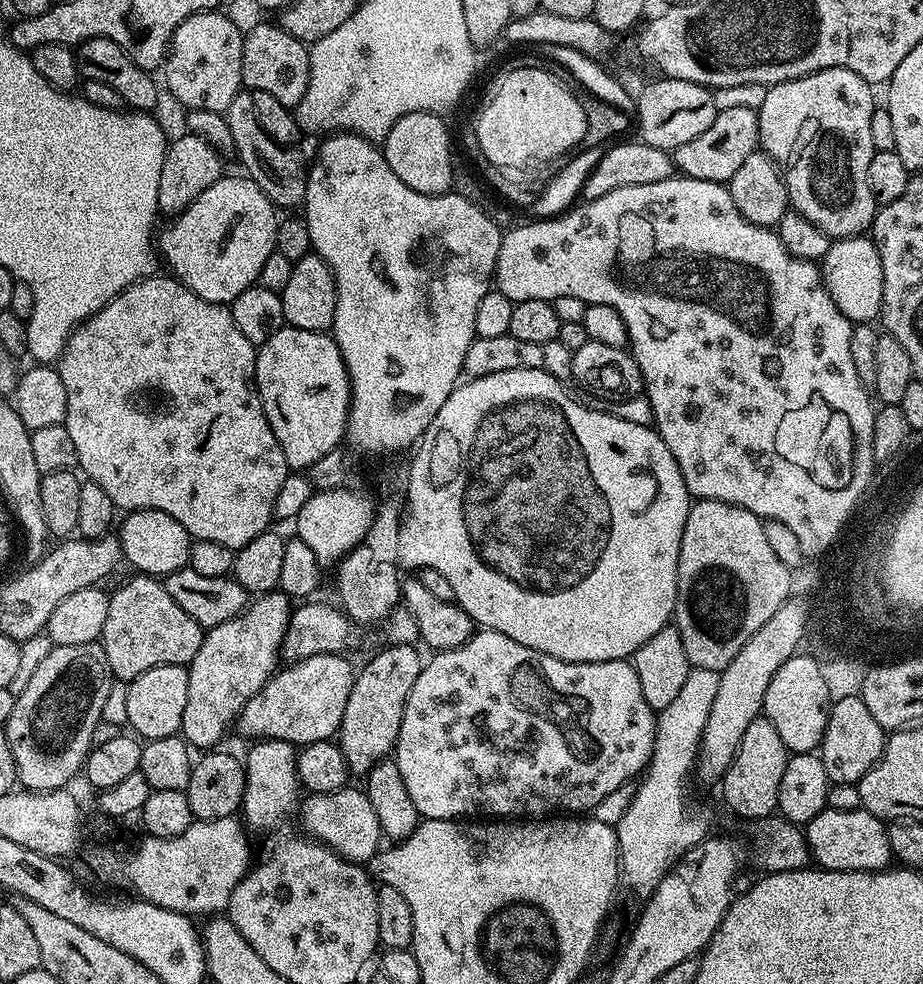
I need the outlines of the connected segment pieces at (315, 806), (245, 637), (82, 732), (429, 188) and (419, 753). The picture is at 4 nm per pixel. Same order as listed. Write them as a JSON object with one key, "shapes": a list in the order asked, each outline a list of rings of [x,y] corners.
{"shapes":[[[[353,786],[339,788],[336,792],[317,792],[303,797],[298,809],[298,820],[304,823],[303,831],[328,848],[332,848],[344,860],[361,866],[367,865],[381,851],[382,833],[378,814],[370,806],[367,791],[360,792]]],[[[266,592],[257,595],[243,612],[230,618],[230,622],[205,631],[198,654],[194,654],[191,664],[187,665],[190,690],[186,694],[186,710],[180,727],[193,749],[215,749],[224,731],[235,725],[246,702],[254,698],[277,671],[293,611],[293,601],[283,592]]],[[[99,642],[82,646],[62,646],[57,644],[48,656],[38,662],[26,690],[18,693],[14,710],[10,710],[8,723],[2,731],[8,736],[10,750],[16,763],[16,779],[29,792],[53,792],[59,788],[68,788],[75,776],[81,775],[84,761],[94,747],[92,735],[100,724],[100,715],[112,696],[114,677],[110,662],[106,662],[106,650]]],[[[434,112],[406,114],[394,122],[390,134],[382,142],[382,151],[390,170],[410,186],[427,196],[443,196],[453,187],[452,140],[441,117]]],[[[491,630],[473,631],[472,637],[462,646],[429,657],[421,667],[414,687],[410,689],[410,698],[406,698],[406,710],[402,714],[402,726],[398,730],[394,749],[398,774],[402,774],[402,782],[406,782],[410,802],[414,802],[421,818],[455,820],[471,817],[468,816],[471,812],[476,818],[544,818],[549,814],[559,813],[556,812],[559,808],[564,814],[584,814],[587,813],[584,812],[587,808],[588,811],[595,810],[598,802],[606,798],[606,794],[614,794],[614,790],[635,781],[647,769],[656,741],[657,713],[652,711],[646,698],[642,698],[638,674],[628,660],[566,662],[550,654],[542,654],[530,646],[522,646],[522,642],[514,642],[514,638],[506,638],[506,634]]]]}

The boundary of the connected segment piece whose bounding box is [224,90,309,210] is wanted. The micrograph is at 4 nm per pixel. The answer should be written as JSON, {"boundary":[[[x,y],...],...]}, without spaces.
{"boundary":[[[241,90],[230,102],[224,113],[230,126],[233,149],[240,151],[240,160],[244,163],[243,171],[272,200],[277,209],[303,205],[306,186],[308,185],[309,165],[304,164],[304,156],[296,148],[283,148],[266,129],[260,125],[260,116],[256,113],[257,97],[251,91]]]}

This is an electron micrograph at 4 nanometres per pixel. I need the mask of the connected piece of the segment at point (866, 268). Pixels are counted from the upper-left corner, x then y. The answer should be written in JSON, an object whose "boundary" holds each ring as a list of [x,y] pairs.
{"boundary":[[[864,234],[833,239],[819,269],[830,298],[834,298],[834,306],[842,310],[846,319],[853,324],[867,324],[879,317],[882,306],[882,258],[878,258],[876,243],[872,239]]]}

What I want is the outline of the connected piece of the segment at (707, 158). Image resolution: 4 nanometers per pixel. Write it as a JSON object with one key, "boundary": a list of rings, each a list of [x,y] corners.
{"boundary":[[[730,106],[730,110],[717,111],[714,122],[710,122],[710,127],[702,130],[698,138],[693,138],[690,142],[685,142],[683,146],[678,146],[674,150],[674,168],[681,176],[698,178],[706,182],[727,185],[729,180],[734,178],[734,174],[750,158],[750,154],[757,151],[760,142],[760,118],[757,109],[746,106]]]}

